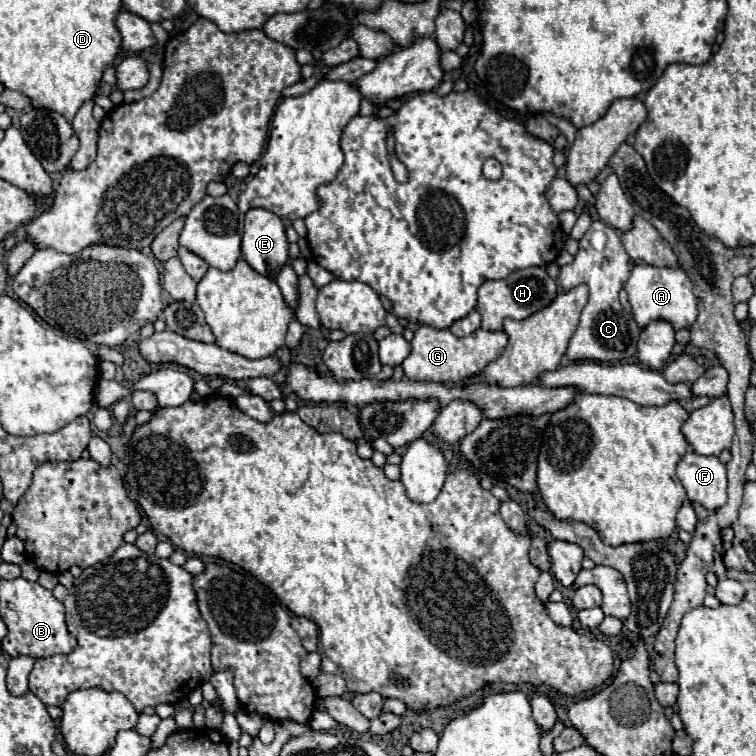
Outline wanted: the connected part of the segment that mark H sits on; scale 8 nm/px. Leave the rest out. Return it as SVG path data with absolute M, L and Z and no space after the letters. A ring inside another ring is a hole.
M524 268L518 272L512 272L508 278L502 280L486 280L478 290L478 312L482 314L482 328L484 330L502 330L504 318L524 320L526 316L532 316L550 300L554 300L558 290L558 282L546 274L544 268Z

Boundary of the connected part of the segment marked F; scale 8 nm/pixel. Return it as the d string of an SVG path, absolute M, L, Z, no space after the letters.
M688 450L680 458L676 474L690 502L700 502L710 510L726 504L726 466L718 456L700 456Z

